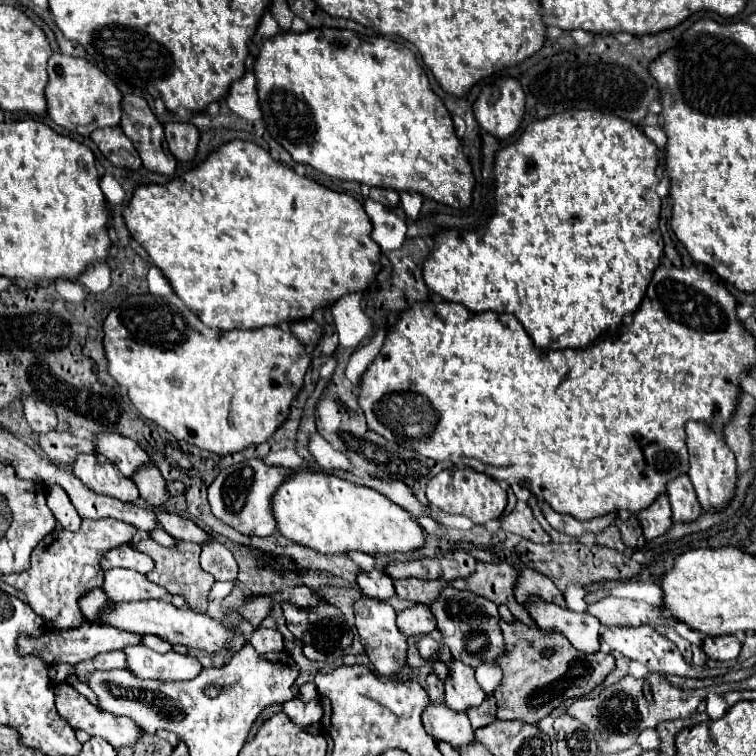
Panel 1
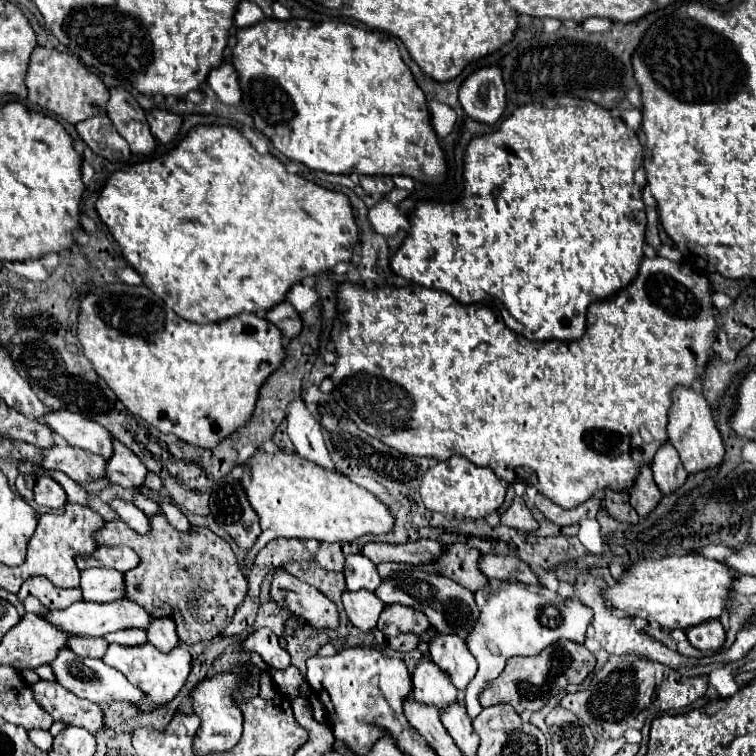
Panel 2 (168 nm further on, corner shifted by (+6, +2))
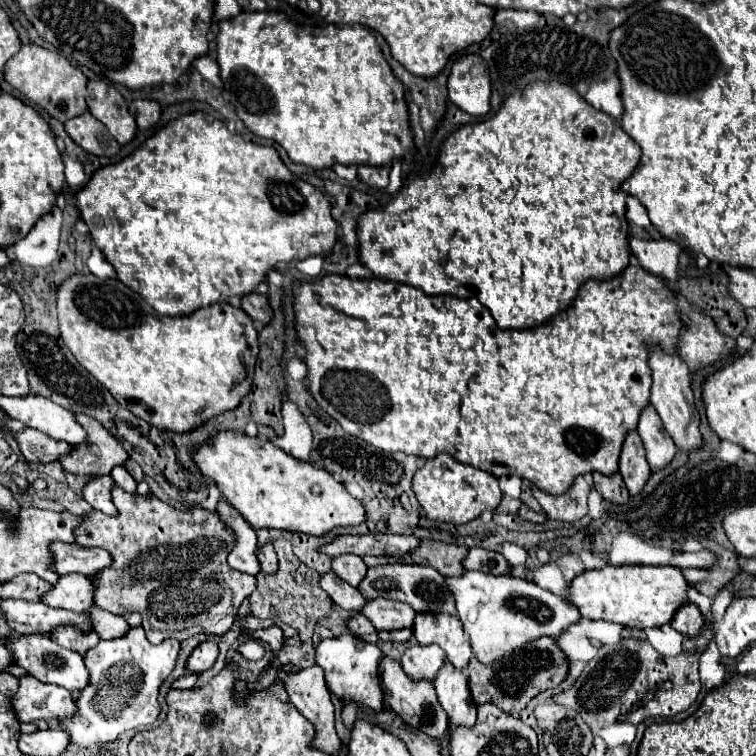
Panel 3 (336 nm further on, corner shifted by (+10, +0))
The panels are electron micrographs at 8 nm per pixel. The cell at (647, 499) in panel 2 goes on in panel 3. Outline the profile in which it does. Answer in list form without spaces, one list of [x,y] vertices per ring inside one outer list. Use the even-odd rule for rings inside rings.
[[[629,430],[629,434],[623,440],[621,456],[619,456],[619,472],[627,484],[627,490],[631,496],[639,494],[651,474],[651,468],[645,458],[645,448],[635,430]]]

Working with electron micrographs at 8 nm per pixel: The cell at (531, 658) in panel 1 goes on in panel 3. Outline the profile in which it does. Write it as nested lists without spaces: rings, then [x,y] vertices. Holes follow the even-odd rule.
[[[543,636],[543,638],[529,642],[527,646],[519,648],[519,650],[511,652],[509,656],[503,656],[501,660],[493,662],[493,664],[481,664],[473,656],[467,666],[467,674],[469,674],[469,688],[471,688],[475,704],[491,702],[507,714],[517,714],[527,706],[527,702],[533,696],[537,696],[539,692],[543,692],[547,688],[555,688],[565,680],[567,660],[565,660],[561,648],[553,642],[553,638]]]

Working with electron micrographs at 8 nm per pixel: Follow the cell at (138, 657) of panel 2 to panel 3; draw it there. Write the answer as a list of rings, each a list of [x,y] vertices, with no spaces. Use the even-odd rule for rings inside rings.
[[[141,626],[129,628],[125,636],[115,640],[99,640],[99,644],[83,656],[89,670],[89,684],[75,700],[77,714],[59,720],[63,730],[69,734],[71,744],[89,748],[93,744],[115,742],[125,730],[151,726],[159,716],[159,686],[171,674],[177,654],[177,640],[169,638],[159,644],[151,644]]]

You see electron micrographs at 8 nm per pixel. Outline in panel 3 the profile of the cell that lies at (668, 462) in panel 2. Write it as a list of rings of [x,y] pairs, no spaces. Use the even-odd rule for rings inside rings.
[[[649,404],[641,410],[641,418],[637,424],[637,434],[641,436],[645,450],[647,450],[647,462],[651,466],[651,470],[659,470],[663,466],[667,466],[677,448],[673,444],[673,438],[667,434],[667,430],[663,428],[663,422],[659,418],[659,414],[655,412],[655,408]]]

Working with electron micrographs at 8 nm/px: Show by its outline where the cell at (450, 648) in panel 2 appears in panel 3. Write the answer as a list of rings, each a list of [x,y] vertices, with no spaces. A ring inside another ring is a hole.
[[[417,614],[413,622],[413,636],[421,644],[439,644],[453,666],[465,668],[473,656],[461,620],[453,614]]]

